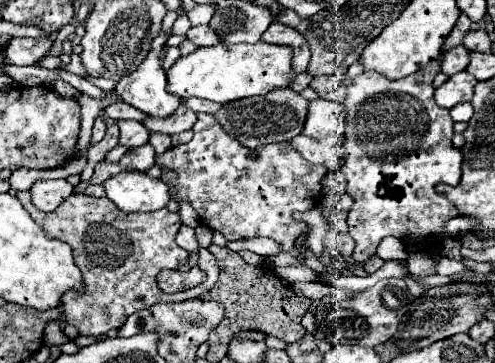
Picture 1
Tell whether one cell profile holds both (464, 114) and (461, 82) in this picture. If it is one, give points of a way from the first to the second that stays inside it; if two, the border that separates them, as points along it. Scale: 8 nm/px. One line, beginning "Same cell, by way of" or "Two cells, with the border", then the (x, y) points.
Two cells, with the border (449, 109), (455, 107), (458, 103), (471, 102)

